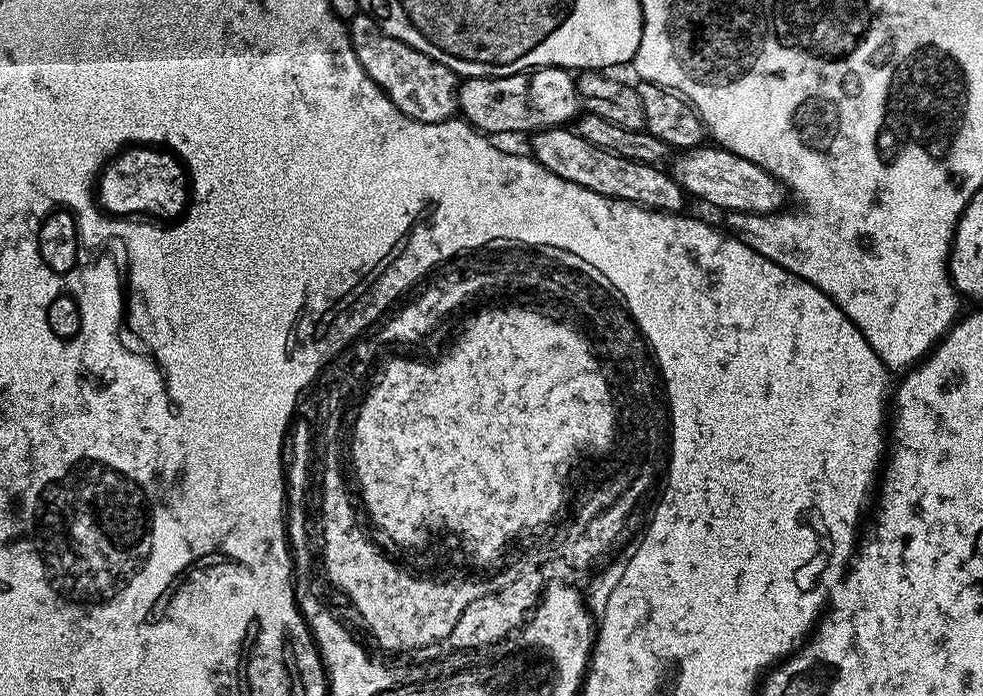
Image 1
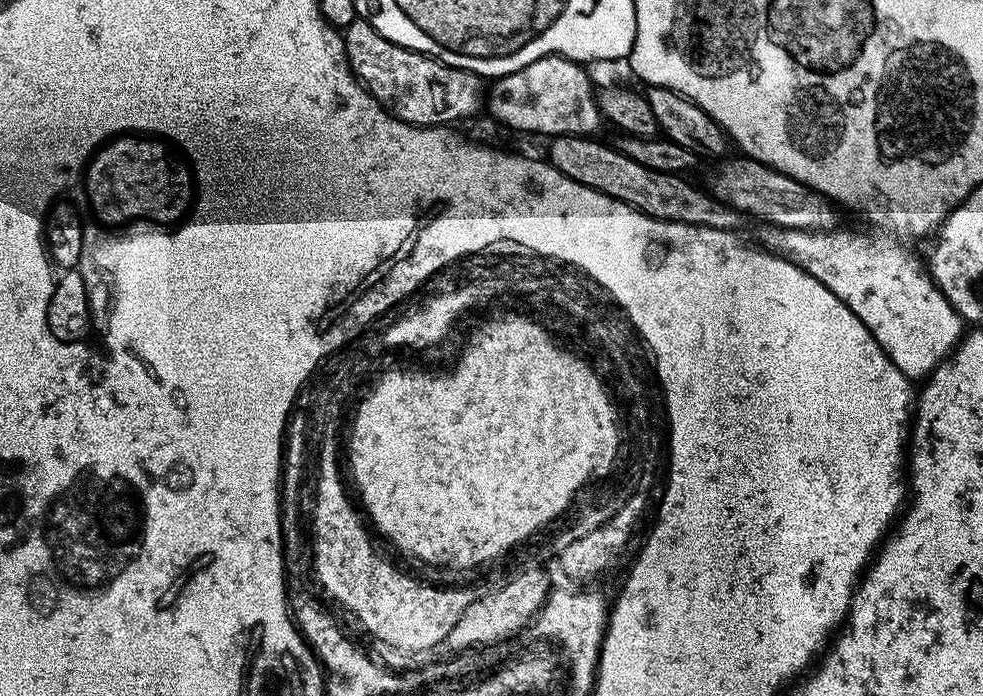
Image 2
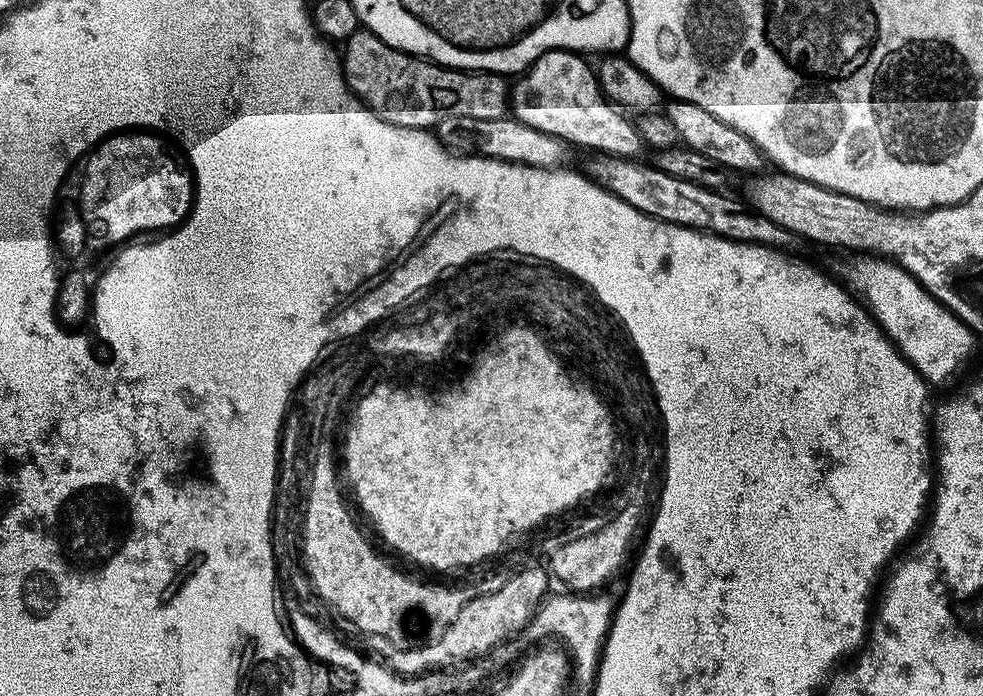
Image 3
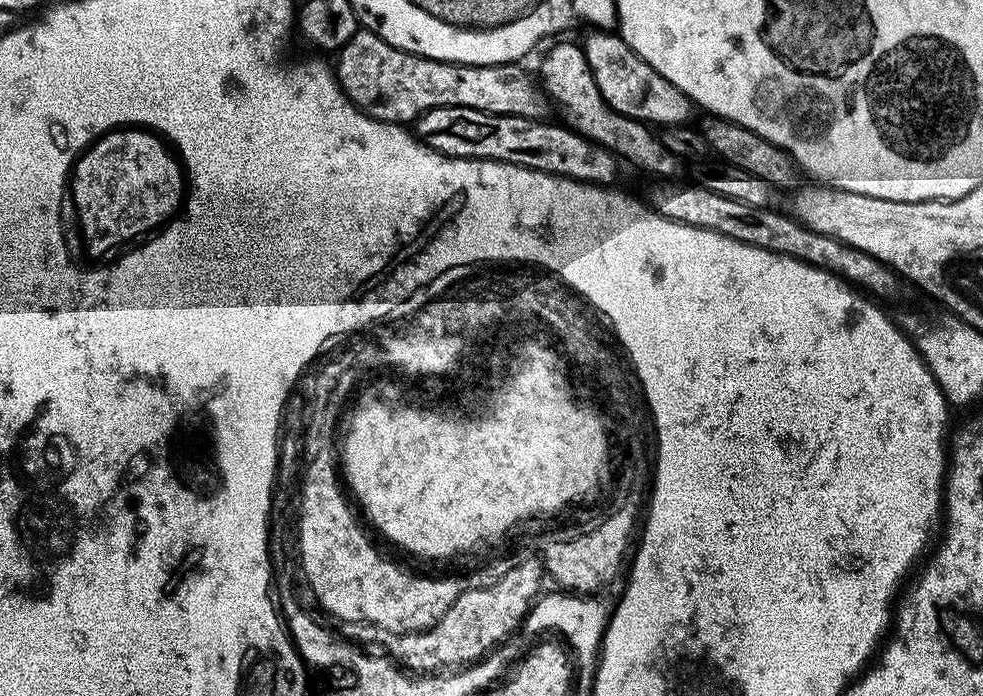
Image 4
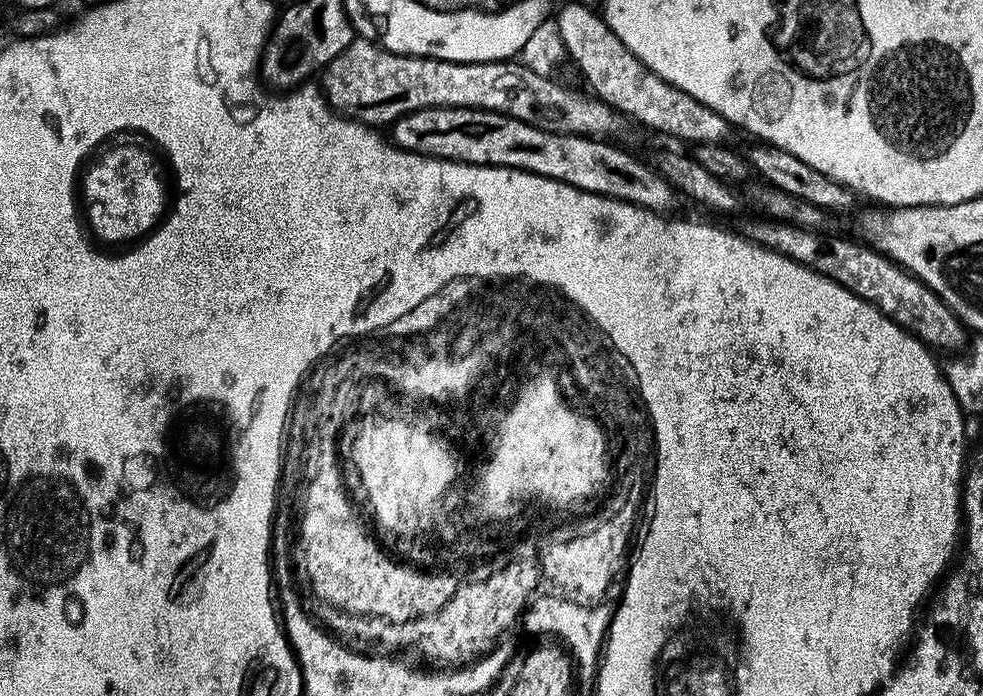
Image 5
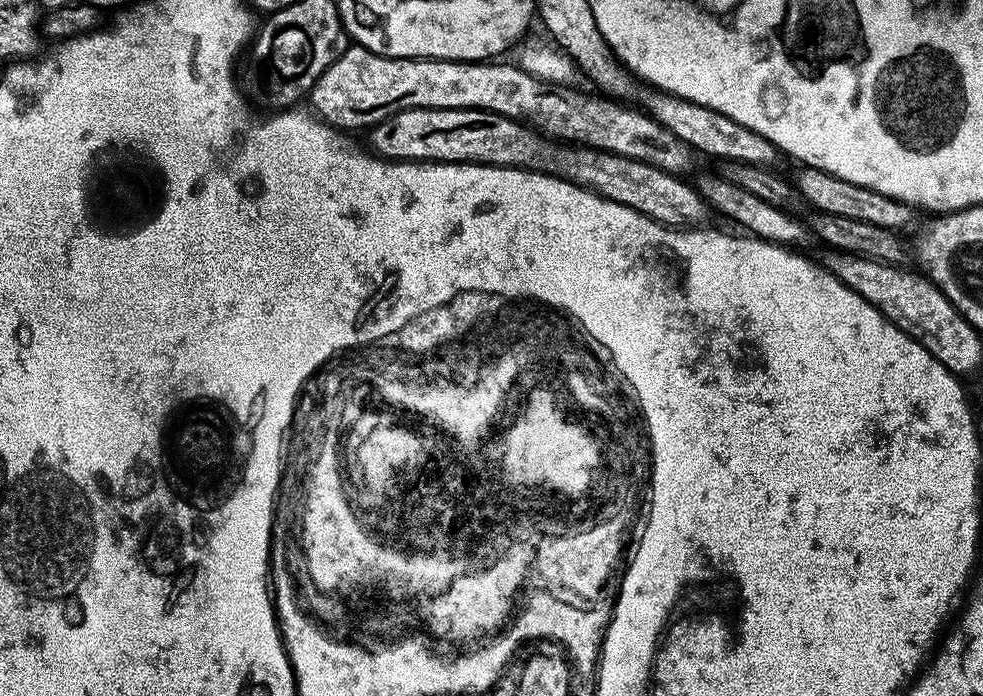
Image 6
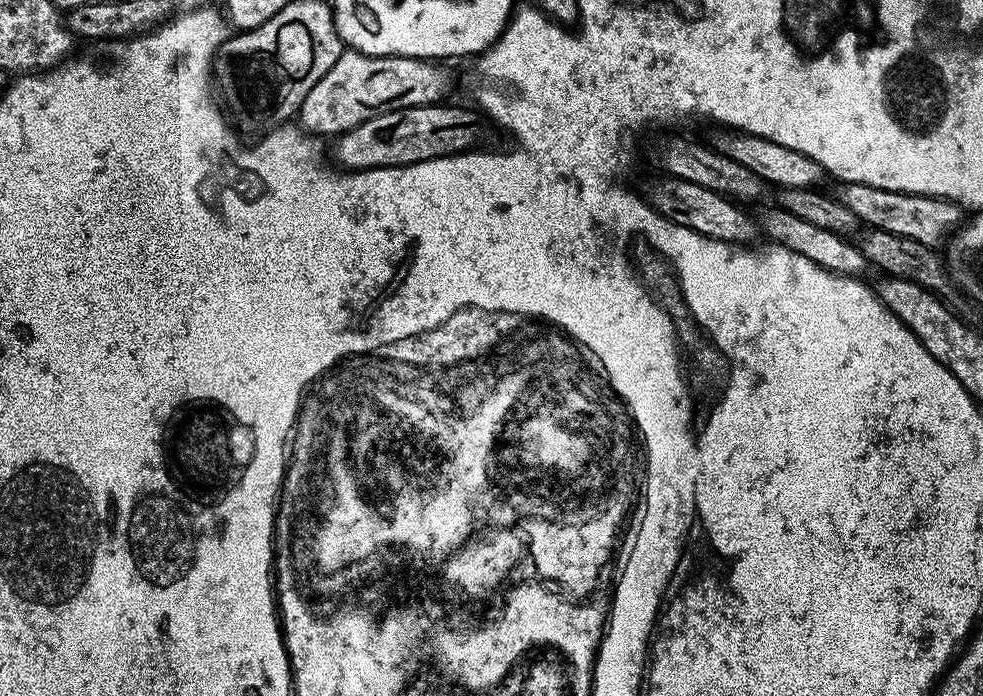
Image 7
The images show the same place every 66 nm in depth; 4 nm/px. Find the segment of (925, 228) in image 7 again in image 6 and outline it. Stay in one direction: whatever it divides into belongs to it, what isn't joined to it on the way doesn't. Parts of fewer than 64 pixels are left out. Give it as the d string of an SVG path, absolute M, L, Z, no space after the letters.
M801 167L801 172L794 177L794 185L802 194L802 198L811 207L826 214L838 214L838 218L854 218L854 222L870 222L870 226L882 226L886 230L900 234L912 224L914 209L912 205L890 198L886 194L878 194L878 190L870 190L866 186L858 186L854 182L846 182L846 178L838 178L825 172L823 168Z

